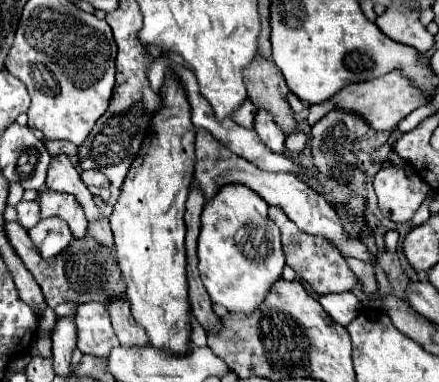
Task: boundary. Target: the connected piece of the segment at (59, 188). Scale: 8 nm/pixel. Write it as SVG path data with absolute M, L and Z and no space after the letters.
M64 154L52 156L50 168L48 168L46 186L50 190L56 190L56 192L70 192L70 194L74 194L78 198L78 202L82 204L88 220L96 220L96 218L102 216L100 208L94 202L94 196L82 184L82 180L80 180L76 168L72 166L72 162L68 160L68 156L64 156Z

